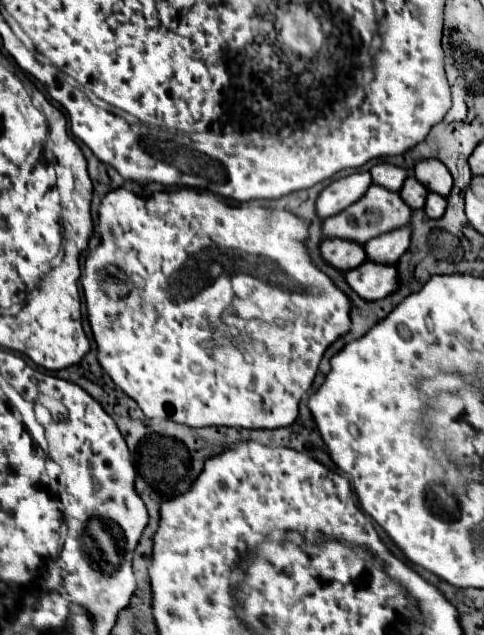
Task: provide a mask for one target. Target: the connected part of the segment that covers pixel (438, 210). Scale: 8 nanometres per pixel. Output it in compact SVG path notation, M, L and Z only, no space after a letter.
M430 192L424 210L426 210L428 218L440 218L444 214L444 210L446 210L446 198L436 194L436 192Z

